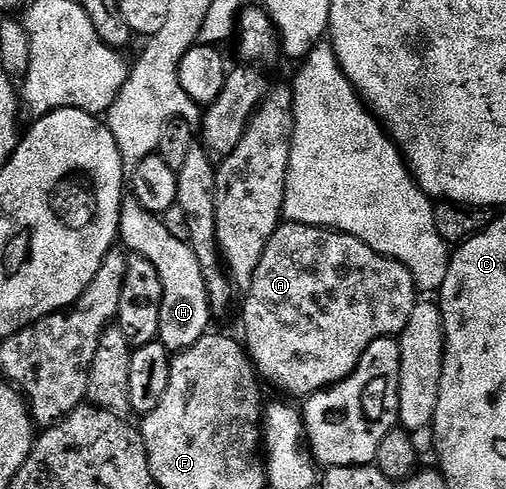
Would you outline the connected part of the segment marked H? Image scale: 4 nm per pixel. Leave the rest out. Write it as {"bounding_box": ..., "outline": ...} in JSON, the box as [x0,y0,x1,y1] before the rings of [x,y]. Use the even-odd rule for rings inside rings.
{"bounding_box":[119,199,213,354],"outline":[[[134,199],[124,200],[119,212],[119,236],[124,250],[149,259],[153,267],[157,267],[157,275],[161,275],[161,323],[159,336],[161,344],[171,354],[183,353],[193,343],[208,336],[213,320],[211,304],[207,298],[207,280],[201,271],[201,263],[197,263],[197,255],[193,255],[190,245],[182,236],[171,233],[164,218],[158,213],[145,211],[141,203]]]}

